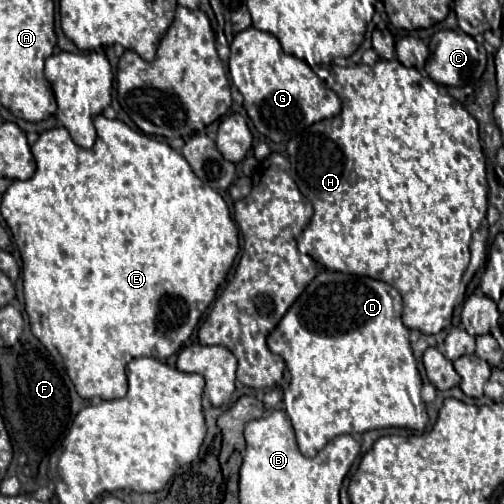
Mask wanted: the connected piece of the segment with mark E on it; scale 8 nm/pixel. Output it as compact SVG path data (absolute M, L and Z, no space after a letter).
M105 116L95 118L97 140L91 150L79 148L65 128L53 128L39 136L39 140L31 146L35 156L37 170L29 180L15 180L7 192L3 194L1 214L7 226L13 232L15 244L21 252L23 260L23 284L25 284L25 310L29 314L29 324L33 336L49 351L58 372L65 372L75 384L79 396L83 398L101 398L115 400L127 394L127 364L137 356L149 356L165 360L179 352L183 342L195 330L199 318L212 304L217 296L221 282L227 278L227 272L233 266L233 260L239 252L239 232L231 220L229 208L221 194L213 188L207 188L193 172L187 160L179 152L175 152L169 144L159 142L140 130L131 130L127 124L119 120L107 120Z

